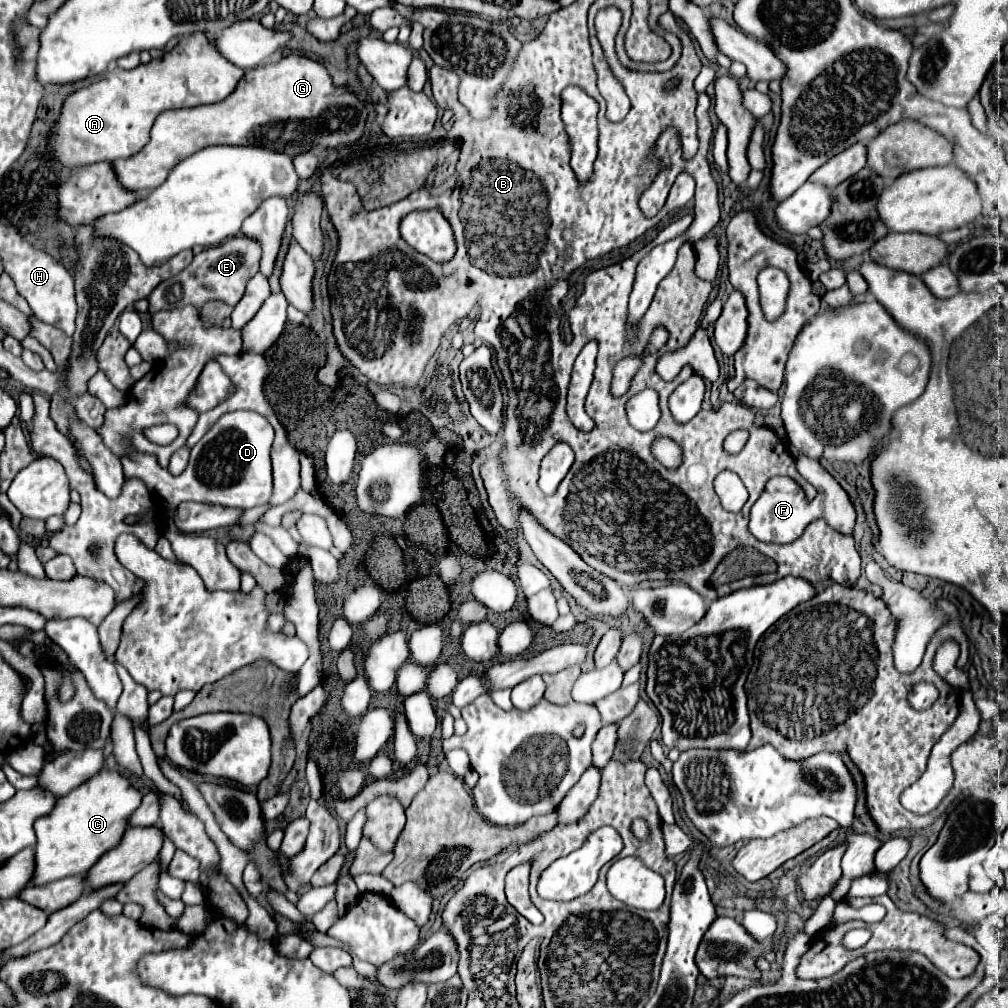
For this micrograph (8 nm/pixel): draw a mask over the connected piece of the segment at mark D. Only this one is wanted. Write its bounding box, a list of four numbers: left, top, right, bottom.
[120,411,274,509]

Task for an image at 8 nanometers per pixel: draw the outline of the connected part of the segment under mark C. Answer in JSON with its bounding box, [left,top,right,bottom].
[30,769,140,885]

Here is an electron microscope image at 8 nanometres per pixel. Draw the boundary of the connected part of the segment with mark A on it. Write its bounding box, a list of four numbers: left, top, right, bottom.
[46,33,244,167]

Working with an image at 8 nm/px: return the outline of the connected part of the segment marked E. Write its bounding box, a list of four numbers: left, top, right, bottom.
[148,235,262,313]

